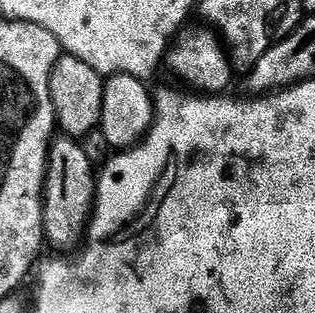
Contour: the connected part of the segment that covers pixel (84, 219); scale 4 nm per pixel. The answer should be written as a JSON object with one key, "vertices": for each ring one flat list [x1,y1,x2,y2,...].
{"vertices":[[61,134,50,143,49,167,45,169,41,223,44,239,53,240,57,248,63,247,65,240,80,241,86,235,97,195,94,161,87,158,84,143,77,141,76,144,73,140,76,139,72,135]]}

